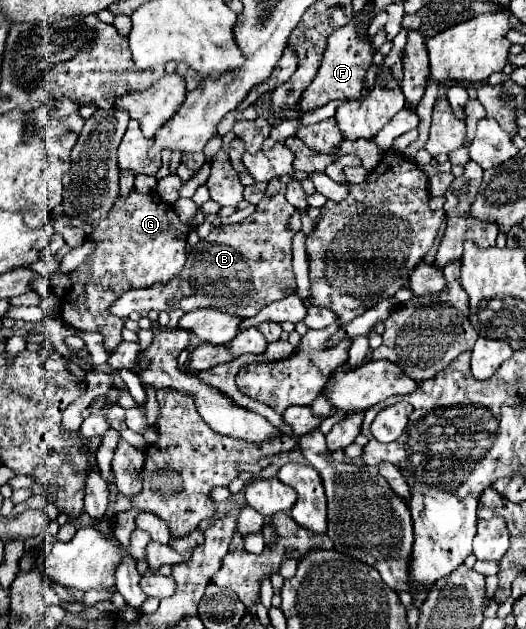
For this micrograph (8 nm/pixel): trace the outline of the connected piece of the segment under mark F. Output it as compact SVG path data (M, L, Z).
M353 18L351 24L335 30L327 38L327 46L323 50L319 72L317 72L315 80L307 86L307 92L303 92L303 96L301 96L301 102L299 102L301 112L321 108L321 106L329 104L331 100L357 100L357 98L361 98L363 76L367 74L367 68L371 66L375 52L371 52L369 40L359 40L355 36L355 32L359 32L359 24L361 22L357 18Z

